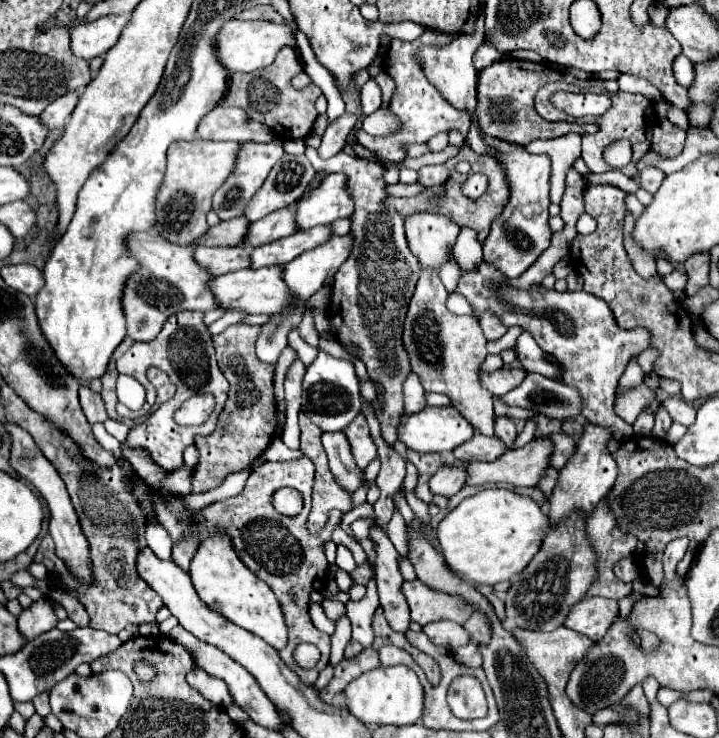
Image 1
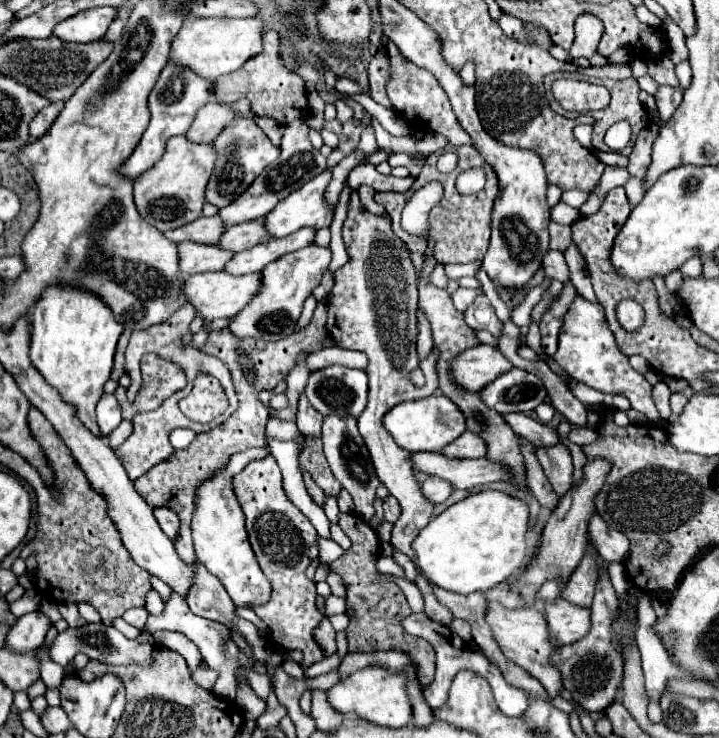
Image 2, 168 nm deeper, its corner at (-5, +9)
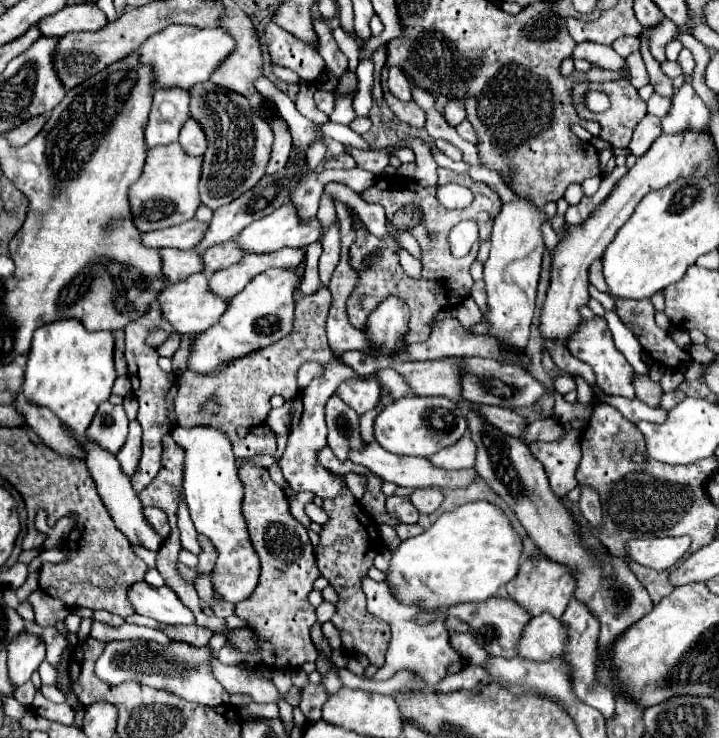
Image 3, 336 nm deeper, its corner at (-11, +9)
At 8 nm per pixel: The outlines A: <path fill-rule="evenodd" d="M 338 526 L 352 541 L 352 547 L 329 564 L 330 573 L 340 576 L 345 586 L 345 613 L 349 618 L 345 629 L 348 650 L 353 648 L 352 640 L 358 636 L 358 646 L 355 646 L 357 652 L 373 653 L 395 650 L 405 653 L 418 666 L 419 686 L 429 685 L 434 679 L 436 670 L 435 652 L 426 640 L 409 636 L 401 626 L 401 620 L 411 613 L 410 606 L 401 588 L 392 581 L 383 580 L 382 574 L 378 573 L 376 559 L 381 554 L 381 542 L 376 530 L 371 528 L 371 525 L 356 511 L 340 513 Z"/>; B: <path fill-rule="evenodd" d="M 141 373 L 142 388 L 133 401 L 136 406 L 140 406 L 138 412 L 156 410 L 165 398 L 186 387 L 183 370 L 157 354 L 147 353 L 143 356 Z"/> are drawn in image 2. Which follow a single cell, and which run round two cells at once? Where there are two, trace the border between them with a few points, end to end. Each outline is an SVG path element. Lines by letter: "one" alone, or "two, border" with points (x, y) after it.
A: one
B: one

